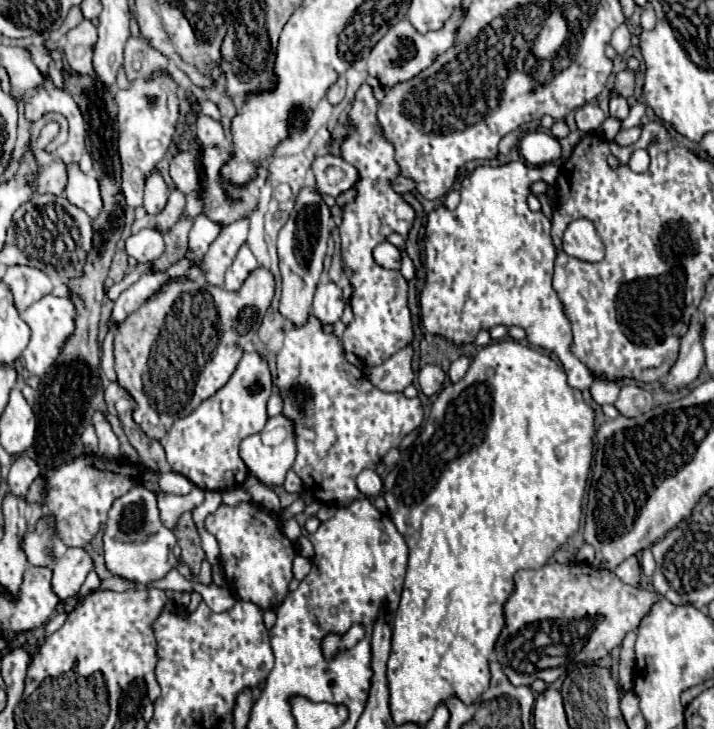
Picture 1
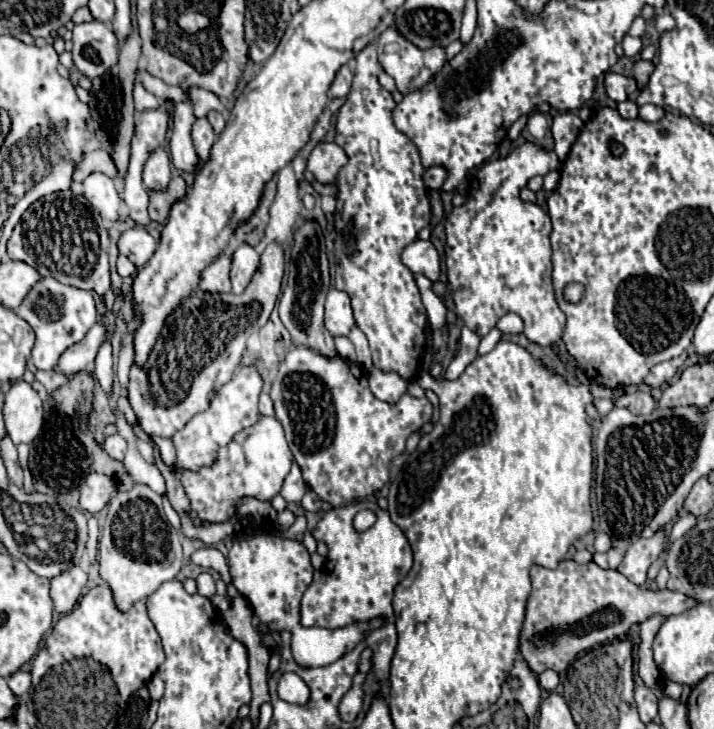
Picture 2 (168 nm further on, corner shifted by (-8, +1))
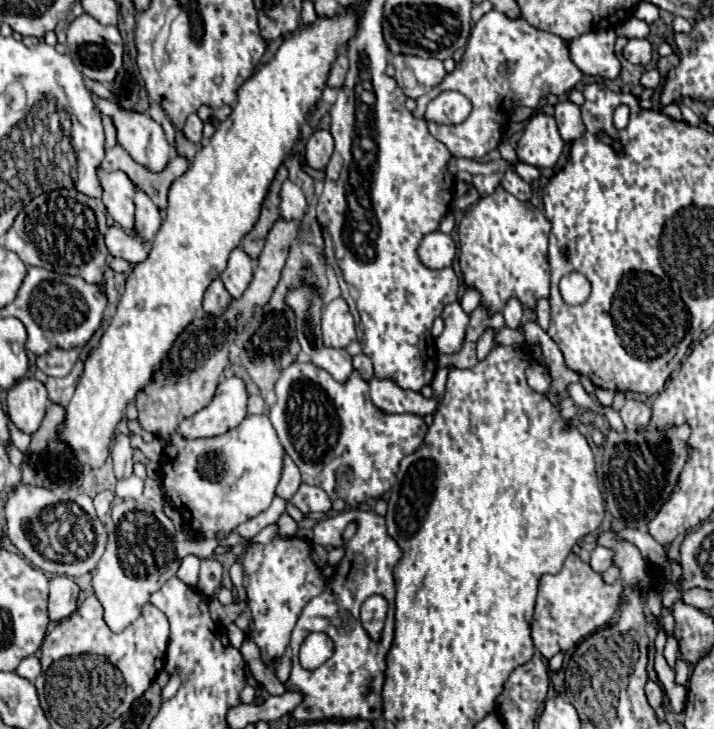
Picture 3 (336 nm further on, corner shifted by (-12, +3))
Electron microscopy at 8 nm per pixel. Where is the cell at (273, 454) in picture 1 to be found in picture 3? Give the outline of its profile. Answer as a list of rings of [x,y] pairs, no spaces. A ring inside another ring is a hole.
[[[266,414],[248,416],[238,428],[212,440],[184,440],[174,434],[164,448],[164,462],[160,466],[162,488],[166,498],[186,516],[192,532],[204,538],[224,538],[238,524],[266,510],[276,496],[274,490],[282,476],[284,448]],[[218,454],[220,470],[214,478],[214,456]]]

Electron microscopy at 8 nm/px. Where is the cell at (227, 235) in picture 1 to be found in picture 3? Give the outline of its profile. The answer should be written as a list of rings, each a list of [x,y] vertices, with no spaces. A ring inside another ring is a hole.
[[[220,278],[212,280],[212,284],[208,286],[208,290],[204,292],[204,312],[206,314],[216,314],[216,312],[224,312],[224,308],[230,304],[230,294],[224,286],[224,282]]]

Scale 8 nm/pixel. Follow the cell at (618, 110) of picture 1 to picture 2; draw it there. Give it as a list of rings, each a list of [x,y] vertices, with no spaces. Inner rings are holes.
[[[608,72],[604,76],[604,88],[606,88],[606,94],[610,96],[610,100],[614,100],[614,102],[624,102],[624,100],[628,100],[628,96],[632,92],[638,90],[634,78],[622,76],[616,72]]]

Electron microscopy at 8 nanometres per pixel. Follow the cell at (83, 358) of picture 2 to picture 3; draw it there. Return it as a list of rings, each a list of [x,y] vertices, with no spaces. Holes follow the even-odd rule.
[[[54,348],[52,352],[46,352],[44,356],[36,358],[36,366],[48,374],[48,376],[56,376],[56,378],[64,378],[70,374],[72,366],[76,364],[78,356],[80,356],[82,348],[70,348],[70,350],[62,350],[62,348]]]

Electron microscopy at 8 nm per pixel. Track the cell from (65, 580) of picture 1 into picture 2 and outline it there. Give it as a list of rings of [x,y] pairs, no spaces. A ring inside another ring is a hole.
[[[74,566],[68,572],[50,580],[50,598],[56,612],[68,614],[74,608],[86,586],[86,578],[88,574],[80,566]]]

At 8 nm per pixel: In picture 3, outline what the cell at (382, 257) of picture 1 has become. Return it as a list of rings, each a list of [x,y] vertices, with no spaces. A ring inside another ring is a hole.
[[[438,230],[426,234],[418,246],[420,262],[432,270],[450,266],[454,260],[454,254],[456,254],[456,244],[454,244],[452,236],[438,232]]]

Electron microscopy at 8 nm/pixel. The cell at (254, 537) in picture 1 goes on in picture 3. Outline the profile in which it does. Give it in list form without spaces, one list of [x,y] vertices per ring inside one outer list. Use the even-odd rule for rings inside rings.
[[[274,538],[270,544],[252,544],[244,548],[242,558],[244,588],[250,598],[254,620],[252,640],[262,650],[266,662],[284,654],[292,628],[304,606],[318,596],[326,582],[320,578],[320,568],[310,556],[310,542],[302,538]]]

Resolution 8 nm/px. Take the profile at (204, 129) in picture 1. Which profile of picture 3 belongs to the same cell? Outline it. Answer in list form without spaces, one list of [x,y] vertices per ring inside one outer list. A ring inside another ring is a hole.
[[[192,114],[192,116],[188,116],[188,120],[186,120],[184,136],[186,136],[190,142],[198,144],[198,142],[202,142],[202,128],[204,128],[204,122],[198,118],[198,114]]]

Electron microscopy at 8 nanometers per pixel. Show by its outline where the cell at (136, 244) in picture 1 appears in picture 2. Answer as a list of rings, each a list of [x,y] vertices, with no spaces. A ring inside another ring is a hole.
[[[134,226],[132,230],[126,230],[118,238],[118,252],[124,254],[136,268],[144,266],[150,256],[154,254],[158,242],[148,234],[144,226]]]

